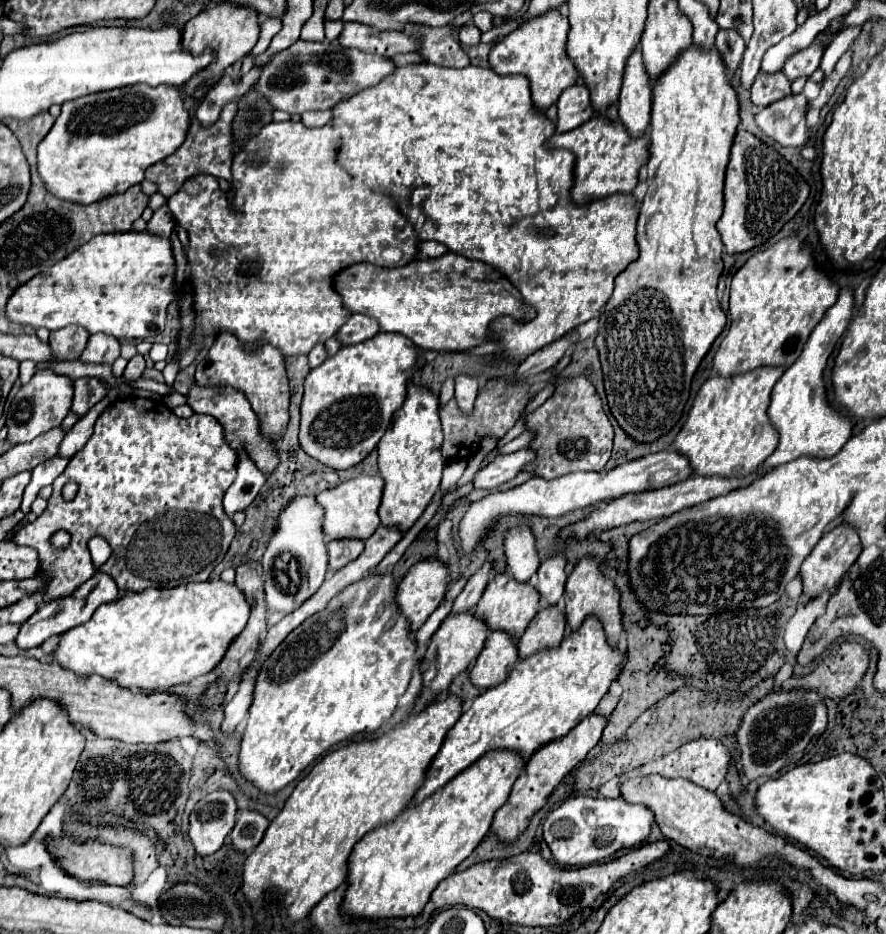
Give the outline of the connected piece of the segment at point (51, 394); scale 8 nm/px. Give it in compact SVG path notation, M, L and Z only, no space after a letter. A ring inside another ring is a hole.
M37 371L33 375L33 379L23 385L19 389L19 393L15 395L15 399L11 401L11 407L7 411L7 441L11 445L17 443L27 443L31 439L35 439L37 435L51 431L55 427L61 425L61 421L65 419L65 415L69 413L69 405L71 405L71 397L73 397L73 383L71 379L57 375L53 371Z

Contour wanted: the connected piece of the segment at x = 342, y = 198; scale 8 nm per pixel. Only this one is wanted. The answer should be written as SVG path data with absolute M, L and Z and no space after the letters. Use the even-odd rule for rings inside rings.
M295 121L269 123L269 125L261 127L261 133L249 137L245 141L243 149L233 155L233 165L231 165L233 187L235 187L233 207L229 203L229 195L219 189L219 181L213 175L197 175L197 177L187 179L181 185L181 189L167 199L167 205L169 205L177 225L185 227L187 233L189 233L189 249L187 249L187 259L189 259L189 269L191 269L189 287L191 287L191 295L193 295L193 311L201 319L203 337L207 337L209 331L213 331L213 337L227 331L227 333L235 335L241 343L271 343L277 349L281 349L285 359L295 357L295 355L307 355L317 343L327 341L329 337L333 337L337 333L337 329L349 319L349 311L345 311L345 307L341 303L341 297L333 289L333 275L337 271L341 271L341 269L345 269L353 263L361 263L361 261L381 265L381 267L391 267L391 265L407 265L409 261L415 259L417 235L415 235L413 223L407 221L397 211L393 201L375 199L371 195L369 183L365 183L363 177L351 177L343 167L335 165L337 145L339 145L337 129L333 129L329 125L319 127L319 129L309 129L303 123L295 123ZM392 250L397 250L400 255L386 254Z

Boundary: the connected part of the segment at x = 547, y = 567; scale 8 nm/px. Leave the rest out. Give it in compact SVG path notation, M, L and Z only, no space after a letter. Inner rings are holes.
M557 555L539 565L537 577L535 577L535 589L541 597L541 603L551 607L557 605L563 597L565 589L565 557Z

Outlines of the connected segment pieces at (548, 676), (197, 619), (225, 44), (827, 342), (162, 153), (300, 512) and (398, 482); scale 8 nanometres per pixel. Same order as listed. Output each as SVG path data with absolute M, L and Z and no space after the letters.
M589 617L581 629L565 637L557 649L545 649L519 661L503 683L479 695L449 729L439 753L425 771L421 787L415 791L407 807L421 803L445 787L453 777L489 751L515 751L527 761L539 747L567 735L579 721L593 715L615 679L615 669L621 659L619 649L609 647L601 623L595 617Z
M205 581L193 585L181 585L175 589L145 589L113 603L101 605L93 617L67 633L59 635L59 643L53 651L53 661L63 669L77 673L79 677L101 675L115 681L123 689L167 689L171 685L189 683L199 675L207 675L225 655L233 637L237 637L249 619L249 603L237 585L225 581Z
M209 5L199 15L189 19L181 33L183 49L193 57L199 57L199 55L203 55L205 49L211 49L213 61L205 69L201 69L195 77L191 77L185 85L179 87L183 97L187 101L193 99L193 93L197 89L201 89L209 77L217 77L217 75L225 73L229 65L233 65L243 55L247 55L253 49L253 45L257 43L257 37L259 37L259 19L257 19L257 13L253 13L253 9L241 9L241 7L233 7L233 5Z
M841 289L835 305L825 311L825 317L813 329L809 341L803 347L801 357L775 383L767 415L769 415L771 425L779 433L779 445L763 463L765 469L775 469L779 465L799 459L801 455L815 457L815 459L829 459L851 437L849 417L839 415L827 403L825 385L823 385L823 369L825 369L827 359L833 353L837 341L841 339L841 335L847 329L847 325L851 321L851 313L853 313L853 293L849 289Z
M141 83L79 97L77 101L65 103L51 131L37 145L37 173L45 183L47 193L63 201L89 205L141 183L143 173L149 165L165 159L183 143L185 131L189 127L189 113L183 105L185 103L181 99L181 93L171 85L149 87Z
M313 497L293 499L285 507L285 513L281 513L277 533L271 537L271 543L261 561L269 609L289 615L323 585L327 571L327 543L321 523L323 509Z
M409 383L403 407L393 415L389 429L379 441L379 475L385 481L383 501L379 507L381 525L407 531L425 513L427 505L441 483L443 457L441 457L443 429L439 421L439 399L425 387Z

